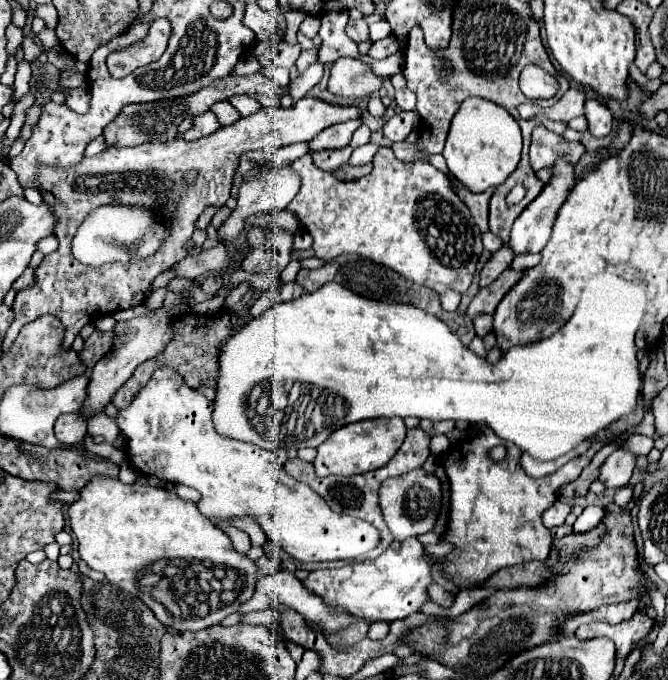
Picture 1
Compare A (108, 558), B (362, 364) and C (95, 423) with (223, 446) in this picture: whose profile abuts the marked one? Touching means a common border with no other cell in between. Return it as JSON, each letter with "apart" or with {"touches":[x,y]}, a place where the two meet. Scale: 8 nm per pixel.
{"A":{"touches":[207,517]},"B":{"touches":[236,438]},"C":{"touches":[121,432]}}

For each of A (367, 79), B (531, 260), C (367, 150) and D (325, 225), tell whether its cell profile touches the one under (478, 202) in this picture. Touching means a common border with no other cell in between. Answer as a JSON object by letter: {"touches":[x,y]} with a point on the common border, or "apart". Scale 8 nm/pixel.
{"A":"apart","B":"apart","C":"apart","D":{"touches":[468,209]}}

